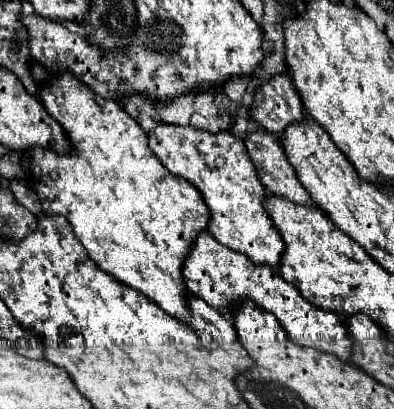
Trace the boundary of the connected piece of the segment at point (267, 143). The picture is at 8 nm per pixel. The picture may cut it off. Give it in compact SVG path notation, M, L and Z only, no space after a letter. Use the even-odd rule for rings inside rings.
M251 132L245 136L245 146L261 182L271 194L301 206L317 206L311 194L303 190L303 184L297 180L297 174L291 168L281 144L277 144L275 136L265 132Z

